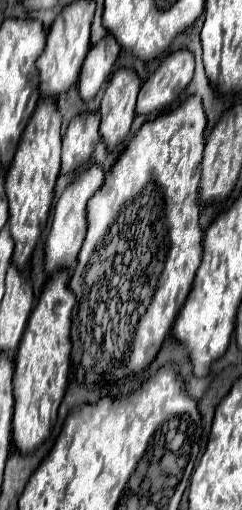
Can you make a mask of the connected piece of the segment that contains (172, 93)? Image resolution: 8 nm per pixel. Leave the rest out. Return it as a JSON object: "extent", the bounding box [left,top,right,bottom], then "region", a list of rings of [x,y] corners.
{"extent":[137,50,195,114],"region":[[[177,50],[163,58],[155,74],[141,86],[137,114],[153,114],[169,106],[191,82],[195,60],[189,50]]]}

